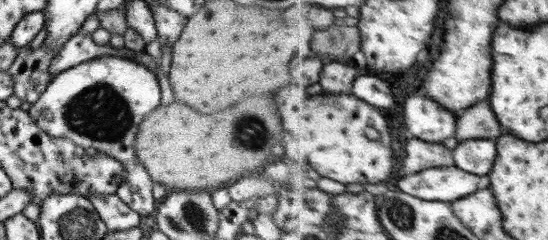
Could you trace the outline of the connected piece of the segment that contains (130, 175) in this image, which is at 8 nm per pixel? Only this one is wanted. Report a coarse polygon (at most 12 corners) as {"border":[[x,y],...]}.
{"border":[[100,56],[54,75],[27,113],[123,163],[114,194],[156,209],[135,156],[153,72]]}

